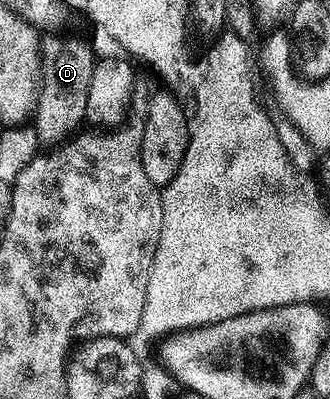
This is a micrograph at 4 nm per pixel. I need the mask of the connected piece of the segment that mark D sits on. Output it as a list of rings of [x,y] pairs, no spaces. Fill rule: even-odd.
[[[49,32],[41,38],[41,94],[37,98],[35,127],[45,144],[60,144],[82,129],[95,61],[92,48],[83,39],[61,33],[65,32]]]

